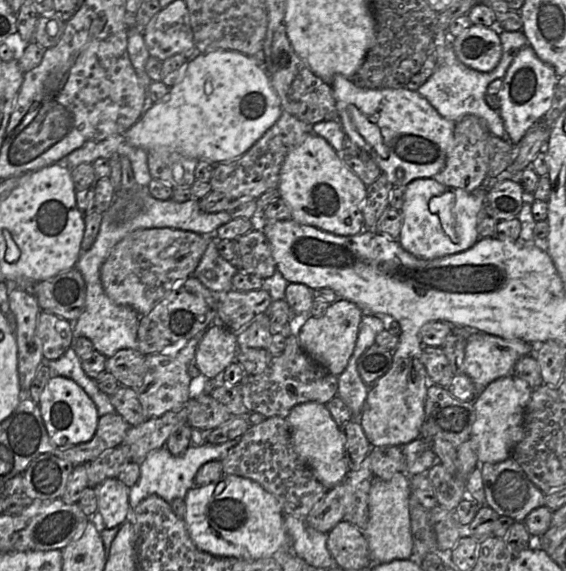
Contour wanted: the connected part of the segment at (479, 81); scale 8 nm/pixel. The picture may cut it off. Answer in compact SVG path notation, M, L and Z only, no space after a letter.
M446 31L446 35L447 45L442 64L435 68L429 79L416 91L427 99L442 117L457 122L466 115L475 115L486 121L492 135L510 141L499 111L493 110L487 104L485 96L489 84L496 79L503 79L515 56L528 45L526 36L522 31L503 31L499 35L502 44L502 57L499 64L490 72L479 72L467 67L457 58L453 49L455 37L449 31Z

